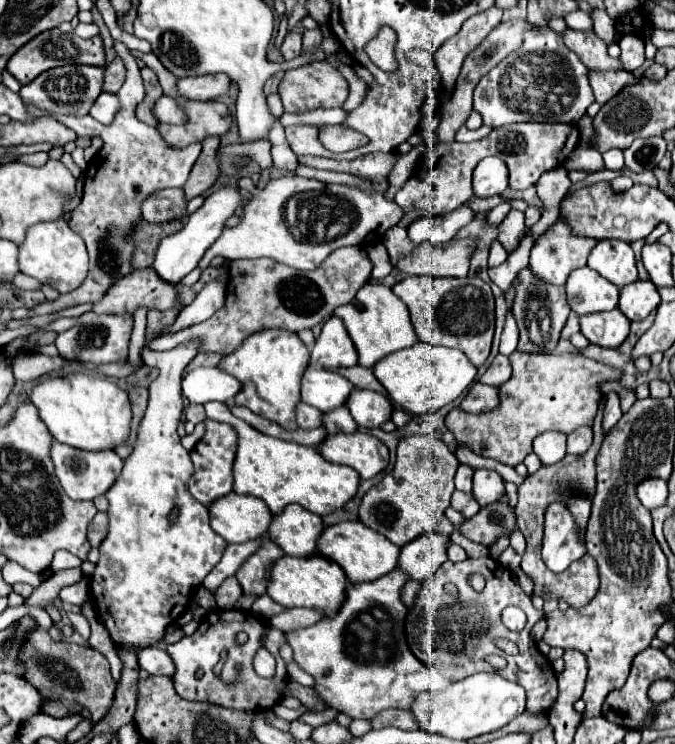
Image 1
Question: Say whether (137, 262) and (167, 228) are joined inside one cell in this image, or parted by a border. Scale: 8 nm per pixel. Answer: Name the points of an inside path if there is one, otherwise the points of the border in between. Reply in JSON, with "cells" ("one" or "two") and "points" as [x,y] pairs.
{"cells":"one","points":[[138,252]]}

